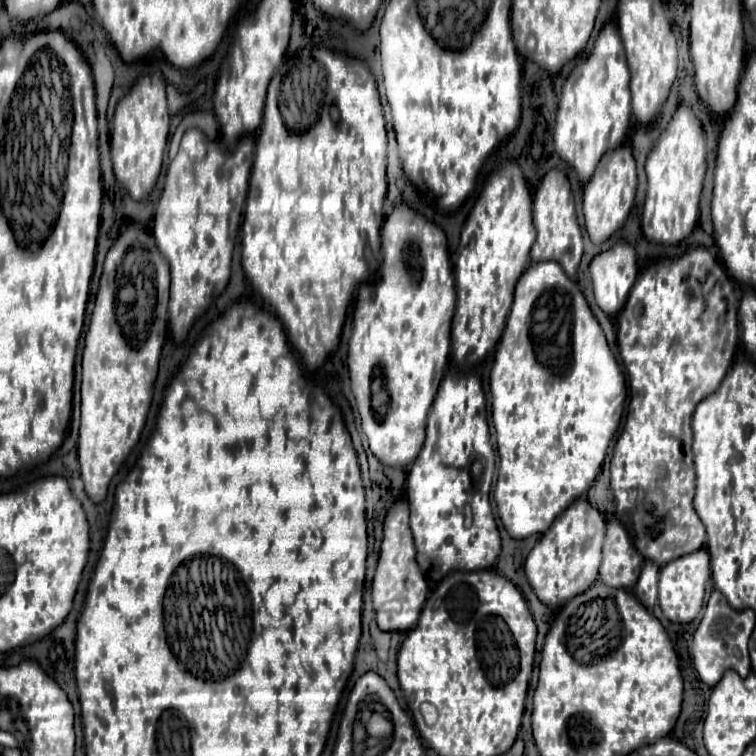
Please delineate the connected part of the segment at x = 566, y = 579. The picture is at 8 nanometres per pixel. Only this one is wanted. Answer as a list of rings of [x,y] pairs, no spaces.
[[[585,498],[575,500],[565,512],[561,512],[561,516],[557,516],[525,560],[527,580],[545,606],[561,608],[595,584],[599,576],[603,538],[605,518]]]

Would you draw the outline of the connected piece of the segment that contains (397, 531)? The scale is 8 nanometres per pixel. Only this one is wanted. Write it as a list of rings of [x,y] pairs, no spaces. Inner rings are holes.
[[[399,500],[387,514],[385,536],[381,542],[379,564],[373,580],[373,608],[377,624],[383,632],[403,632],[417,626],[421,608],[427,598],[427,582],[415,562],[415,544],[409,528],[409,508]]]

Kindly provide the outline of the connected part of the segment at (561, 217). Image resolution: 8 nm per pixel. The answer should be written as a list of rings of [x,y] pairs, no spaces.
[[[549,170],[543,176],[541,184],[537,186],[533,196],[533,226],[537,230],[537,238],[535,238],[535,244],[531,246],[531,260],[533,262],[555,260],[561,264],[561,268],[565,270],[569,278],[575,278],[575,272],[579,268],[581,254],[583,254],[583,238],[581,238],[581,228],[577,224],[577,216],[575,216],[571,186],[563,172]]]

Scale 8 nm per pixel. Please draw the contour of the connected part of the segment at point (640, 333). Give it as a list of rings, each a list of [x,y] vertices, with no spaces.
[[[697,246],[687,250],[681,258],[659,260],[645,266],[619,314],[617,342],[629,376],[631,396],[623,432],[617,438],[611,460],[611,492],[617,520],[625,526],[643,558],[659,568],[705,546],[705,526],[693,508],[695,470],[691,452],[691,414],[703,398],[719,388],[731,366],[739,342],[737,308],[739,296],[735,294],[735,284],[725,276],[725,270],[715,256],[707,248]]]

